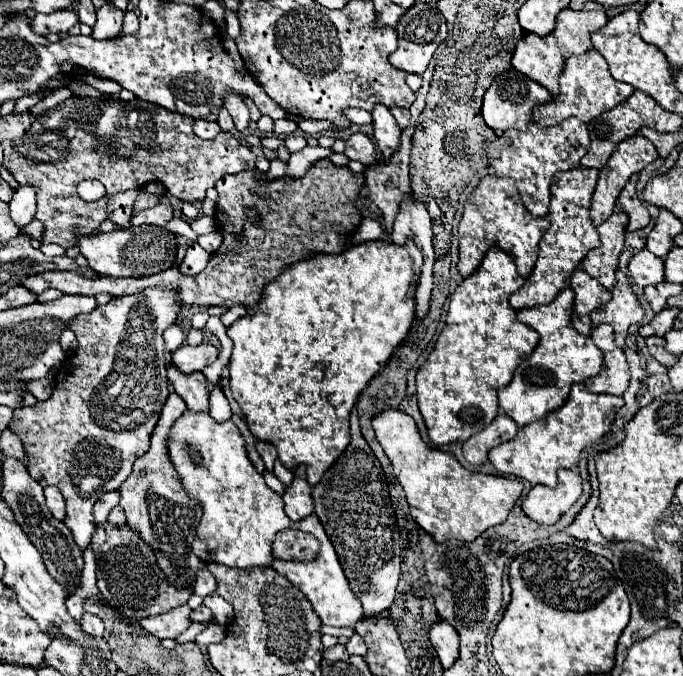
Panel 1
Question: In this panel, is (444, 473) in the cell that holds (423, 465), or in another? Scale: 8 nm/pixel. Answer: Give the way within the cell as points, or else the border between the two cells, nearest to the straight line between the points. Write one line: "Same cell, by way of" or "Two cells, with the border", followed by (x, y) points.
Same cell, by way of (431, 469)

